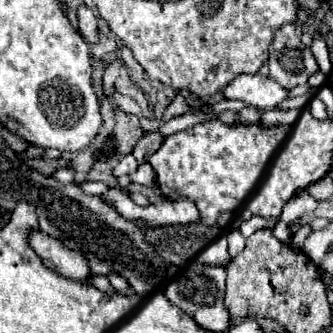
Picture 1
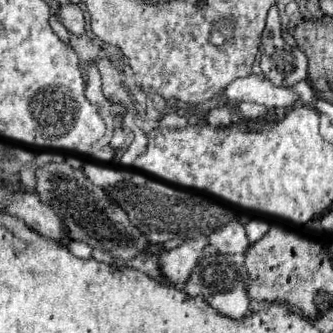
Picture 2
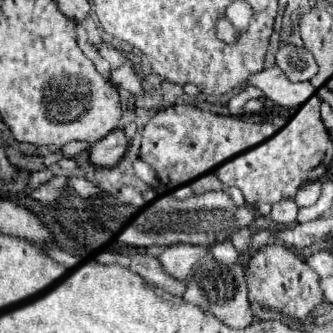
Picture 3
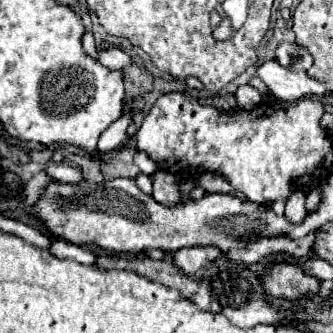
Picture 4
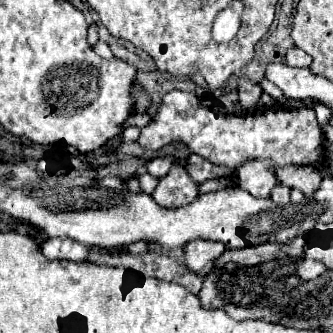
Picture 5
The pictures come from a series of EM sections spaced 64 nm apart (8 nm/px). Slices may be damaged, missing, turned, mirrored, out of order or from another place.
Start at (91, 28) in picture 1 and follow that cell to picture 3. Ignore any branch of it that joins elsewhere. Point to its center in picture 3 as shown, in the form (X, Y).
(71, 4)

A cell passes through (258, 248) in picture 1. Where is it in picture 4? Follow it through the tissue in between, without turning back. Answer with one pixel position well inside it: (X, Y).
(286, 281)

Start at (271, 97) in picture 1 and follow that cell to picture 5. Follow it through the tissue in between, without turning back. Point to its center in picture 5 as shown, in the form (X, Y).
(301, 84)

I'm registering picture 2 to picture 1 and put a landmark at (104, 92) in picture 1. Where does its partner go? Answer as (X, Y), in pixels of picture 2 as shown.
(93, 102)

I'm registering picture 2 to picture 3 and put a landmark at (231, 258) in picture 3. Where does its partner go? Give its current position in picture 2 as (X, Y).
(240, 244)

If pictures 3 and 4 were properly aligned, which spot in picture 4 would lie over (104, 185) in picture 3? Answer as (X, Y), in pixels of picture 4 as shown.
(99, 179)

